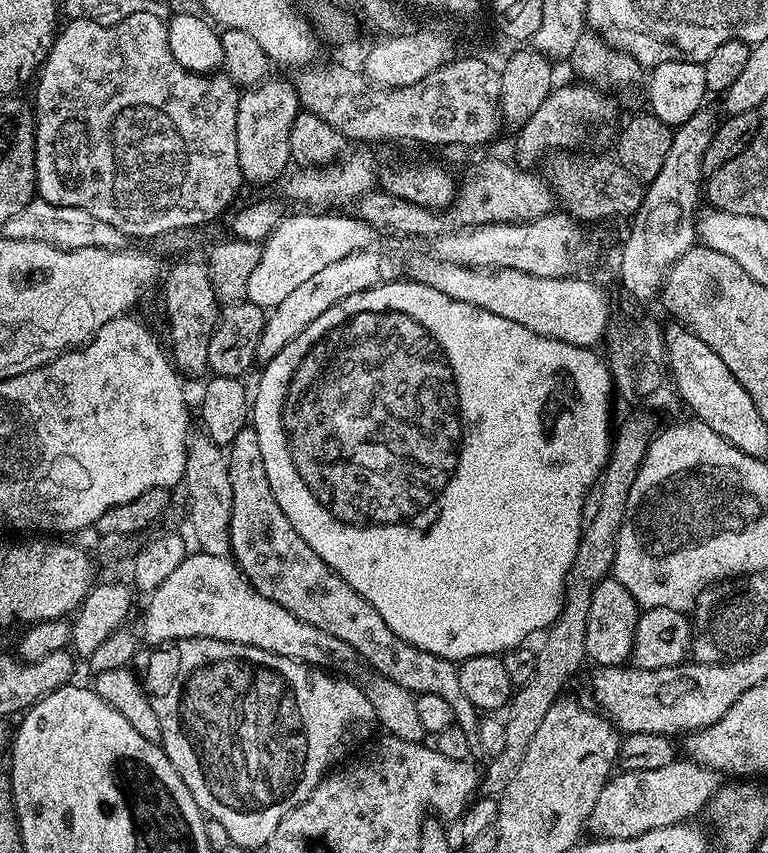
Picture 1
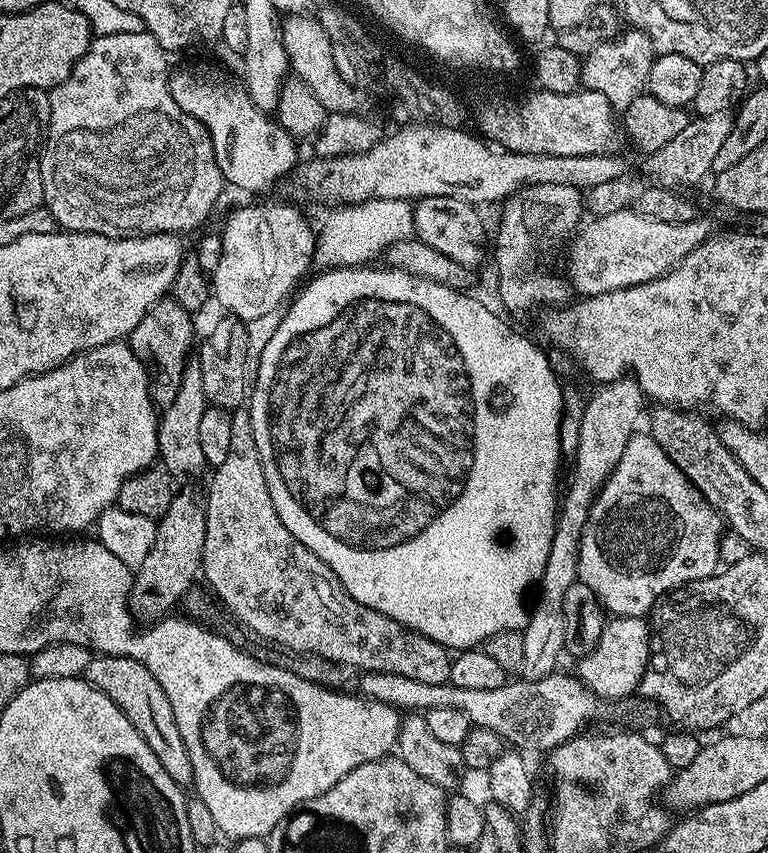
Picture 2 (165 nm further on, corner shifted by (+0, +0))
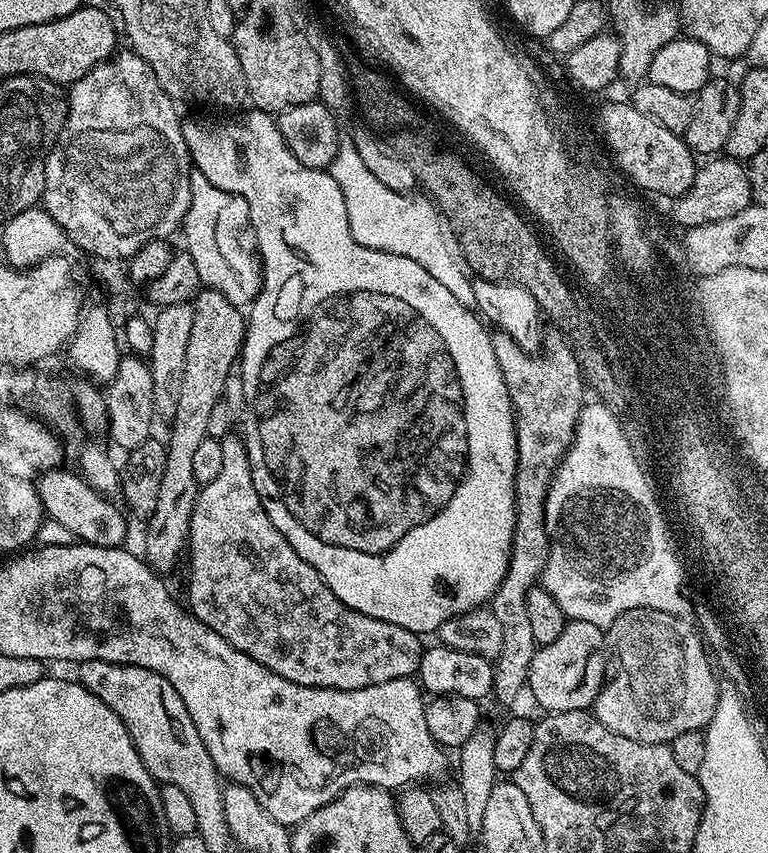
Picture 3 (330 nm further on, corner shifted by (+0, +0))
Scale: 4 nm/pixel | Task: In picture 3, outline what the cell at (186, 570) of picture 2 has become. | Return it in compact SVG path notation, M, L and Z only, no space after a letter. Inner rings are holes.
M207 290L201 291L199 295L195 297L194 300L194 311L192 314L192 329L190 330L190 342L188 343L188 349L186 350L186 362L184 363L182 369L182 375L178 381L178 387L180 387L180 393L176 396L176 413L172 416L172 429L168 432L168 440L166 439L166 447L168 453L166 454L166 471L162 474L162 487L158 490L158 506L156 507L156 513L146 521L146 527L148 528L144 532L144 552L142 551L143 559L146 561L149 568L157 574L165 574L176 564L176 558L179 556L180 551L183 553L186 548L186 541L188 539L188 527L192 521L192 508L196 505L196 498L200 494L202 487L201 481L196 481L196 455L200 452L200 447L203 446L204 440L209 439L208 434L208 423L210 422L210 413L214 410L216 404L221 403L222 396L220 396L220 391L224 388L224 383L228 380L228 375L231 374L232 368L234 372L234 365L237 363L238 357L241 355L242 349L244 347L244 338L246 335L246 316L237 305L233 304L223 292L219 290L211 290L212 292L207 292Z

